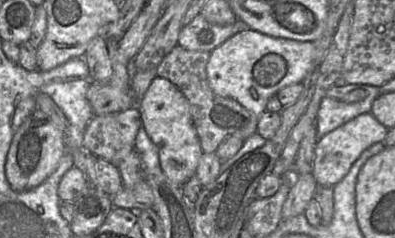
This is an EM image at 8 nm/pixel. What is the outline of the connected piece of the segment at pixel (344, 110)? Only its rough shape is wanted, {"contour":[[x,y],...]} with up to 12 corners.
{"contour":[[379,87],[362,88],[367,96],[345,103],[322,99],[317,141],[356,116],[371,111]]}

